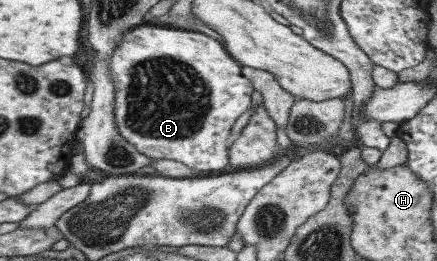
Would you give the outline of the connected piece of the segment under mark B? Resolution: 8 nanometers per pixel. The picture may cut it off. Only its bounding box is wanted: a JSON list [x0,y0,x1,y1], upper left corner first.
[109,23,256,174]

